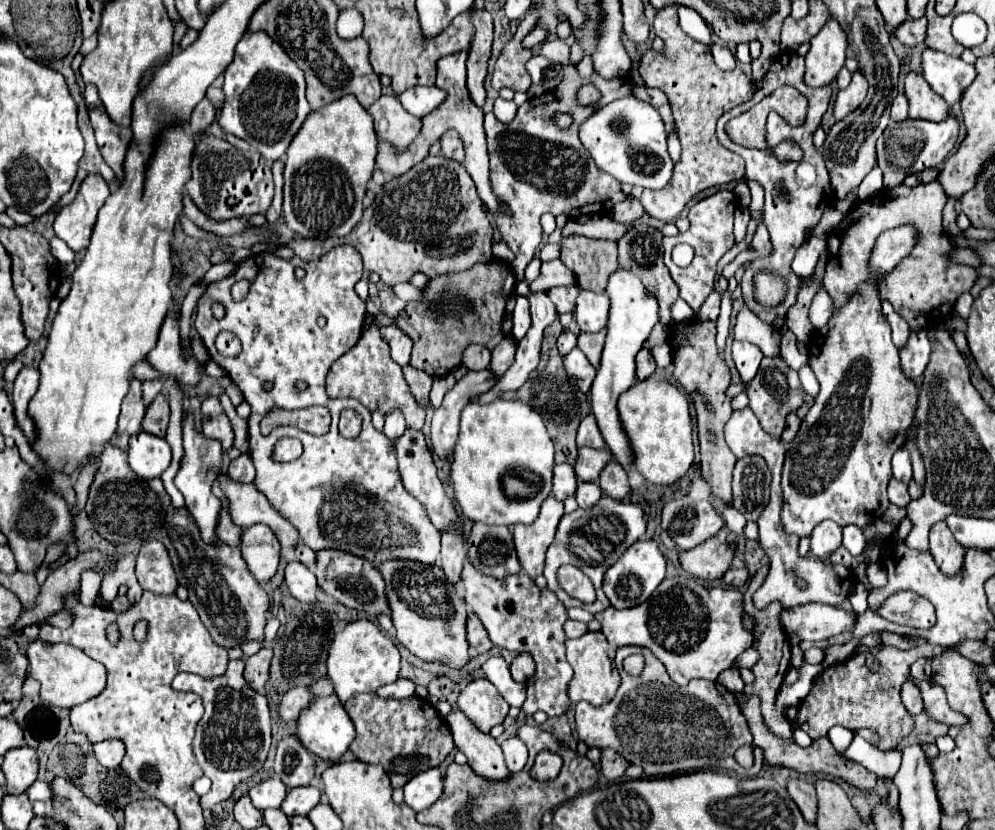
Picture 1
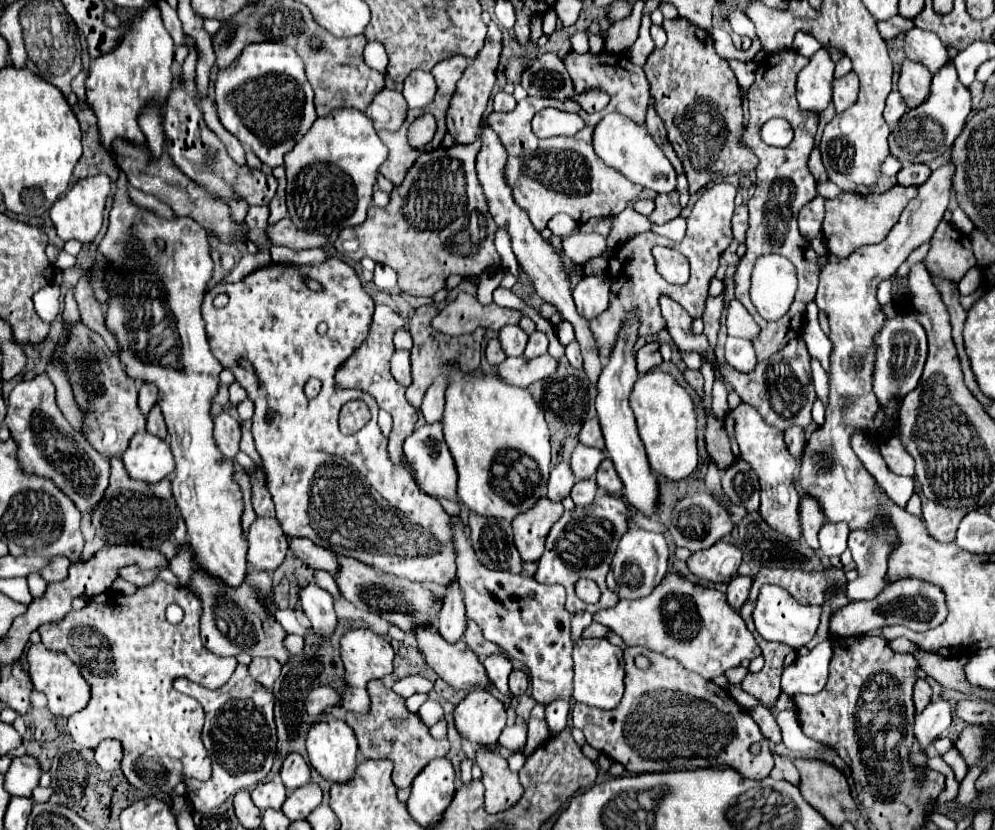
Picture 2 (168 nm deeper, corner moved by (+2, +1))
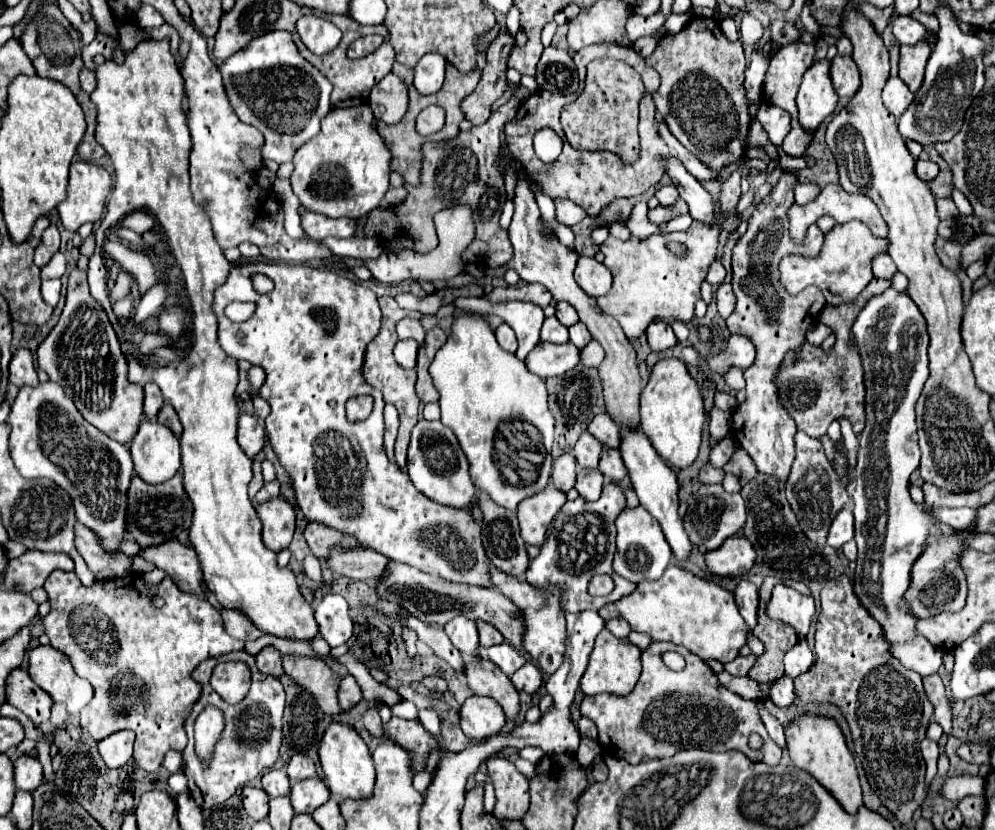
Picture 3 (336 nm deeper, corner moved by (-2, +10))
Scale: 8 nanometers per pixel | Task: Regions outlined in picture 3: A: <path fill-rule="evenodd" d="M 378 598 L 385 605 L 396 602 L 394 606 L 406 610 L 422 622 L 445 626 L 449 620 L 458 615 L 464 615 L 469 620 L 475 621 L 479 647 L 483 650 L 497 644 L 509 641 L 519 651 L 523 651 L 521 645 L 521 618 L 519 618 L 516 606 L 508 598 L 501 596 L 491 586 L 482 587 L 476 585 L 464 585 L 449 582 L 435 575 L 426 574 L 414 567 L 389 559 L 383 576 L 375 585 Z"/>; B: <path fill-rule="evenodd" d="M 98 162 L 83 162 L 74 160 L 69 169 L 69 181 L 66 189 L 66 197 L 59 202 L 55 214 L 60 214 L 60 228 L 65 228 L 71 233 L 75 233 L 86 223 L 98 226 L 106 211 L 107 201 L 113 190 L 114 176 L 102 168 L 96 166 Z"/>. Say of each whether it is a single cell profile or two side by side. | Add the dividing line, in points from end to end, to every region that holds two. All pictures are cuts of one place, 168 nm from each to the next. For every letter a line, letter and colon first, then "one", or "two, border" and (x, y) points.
A: two, border (475, 621), (477, 619), (487, 621), (505, 640)
B: one

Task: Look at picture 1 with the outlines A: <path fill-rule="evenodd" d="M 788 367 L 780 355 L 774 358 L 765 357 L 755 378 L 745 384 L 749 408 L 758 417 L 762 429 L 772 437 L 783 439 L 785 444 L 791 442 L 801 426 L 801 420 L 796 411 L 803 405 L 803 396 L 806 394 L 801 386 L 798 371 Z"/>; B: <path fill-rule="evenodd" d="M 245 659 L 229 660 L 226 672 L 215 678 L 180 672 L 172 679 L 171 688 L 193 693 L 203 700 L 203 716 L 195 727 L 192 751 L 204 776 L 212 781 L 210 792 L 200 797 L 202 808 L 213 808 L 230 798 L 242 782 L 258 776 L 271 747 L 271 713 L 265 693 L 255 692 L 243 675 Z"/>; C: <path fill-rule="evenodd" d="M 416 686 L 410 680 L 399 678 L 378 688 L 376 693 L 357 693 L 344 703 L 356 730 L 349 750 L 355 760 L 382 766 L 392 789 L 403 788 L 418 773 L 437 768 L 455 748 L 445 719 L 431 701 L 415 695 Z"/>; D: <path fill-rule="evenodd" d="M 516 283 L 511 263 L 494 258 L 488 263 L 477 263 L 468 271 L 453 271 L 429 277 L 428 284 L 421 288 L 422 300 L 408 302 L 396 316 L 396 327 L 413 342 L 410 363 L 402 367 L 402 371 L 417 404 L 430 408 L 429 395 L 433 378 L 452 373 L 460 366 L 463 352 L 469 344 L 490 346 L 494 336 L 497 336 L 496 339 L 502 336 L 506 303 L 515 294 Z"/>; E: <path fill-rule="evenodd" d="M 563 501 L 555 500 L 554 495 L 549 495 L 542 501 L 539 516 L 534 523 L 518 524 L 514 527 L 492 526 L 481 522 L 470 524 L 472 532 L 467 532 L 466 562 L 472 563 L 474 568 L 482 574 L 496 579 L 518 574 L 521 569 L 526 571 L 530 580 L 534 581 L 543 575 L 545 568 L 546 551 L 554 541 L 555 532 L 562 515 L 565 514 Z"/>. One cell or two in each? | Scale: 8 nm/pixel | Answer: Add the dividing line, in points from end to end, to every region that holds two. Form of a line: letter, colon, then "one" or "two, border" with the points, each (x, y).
A: two, border (795, 411), (791, 411), (785, 417), (781, 438)
B: one
C: two, border (374, 693), (385, 698), (400, 698), (414, 695)
D: two, border (409, 365), (425, 371), (432, 378)
E: two, border (512, 528), (512, 541), (521, 568)

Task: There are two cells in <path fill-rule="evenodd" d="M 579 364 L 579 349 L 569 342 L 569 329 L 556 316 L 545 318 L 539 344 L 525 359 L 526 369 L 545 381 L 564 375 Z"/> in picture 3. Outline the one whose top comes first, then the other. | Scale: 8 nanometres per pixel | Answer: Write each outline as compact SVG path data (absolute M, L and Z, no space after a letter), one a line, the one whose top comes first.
M556 316L547 317L540 330L539 342L565 344L569 342L569 329L563 326Z
M539 342L525 359L526 369L544 381L550 377L564 375L579 364L579 349L573 346L572 342Z

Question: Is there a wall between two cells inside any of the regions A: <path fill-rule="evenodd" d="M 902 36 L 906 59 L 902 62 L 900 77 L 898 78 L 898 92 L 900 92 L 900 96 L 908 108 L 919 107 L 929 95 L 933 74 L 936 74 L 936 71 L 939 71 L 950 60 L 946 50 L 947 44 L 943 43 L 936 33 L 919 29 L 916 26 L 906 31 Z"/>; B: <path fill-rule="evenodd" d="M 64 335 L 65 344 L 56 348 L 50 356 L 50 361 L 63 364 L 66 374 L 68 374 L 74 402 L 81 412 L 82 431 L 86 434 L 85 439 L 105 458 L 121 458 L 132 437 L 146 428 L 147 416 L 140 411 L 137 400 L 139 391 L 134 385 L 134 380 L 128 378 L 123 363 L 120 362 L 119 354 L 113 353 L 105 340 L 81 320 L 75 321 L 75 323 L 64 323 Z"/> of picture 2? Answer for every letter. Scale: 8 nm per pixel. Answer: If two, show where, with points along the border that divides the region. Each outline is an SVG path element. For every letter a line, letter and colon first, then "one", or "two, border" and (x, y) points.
A: two, border (906, 58), (920, 62), (932, 74)
B: one

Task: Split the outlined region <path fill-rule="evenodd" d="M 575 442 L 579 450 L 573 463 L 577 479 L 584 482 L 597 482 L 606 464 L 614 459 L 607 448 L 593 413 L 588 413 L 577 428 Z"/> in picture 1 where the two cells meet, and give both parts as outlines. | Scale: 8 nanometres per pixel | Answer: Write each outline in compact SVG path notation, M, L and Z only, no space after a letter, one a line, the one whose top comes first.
M588 413L588 415L586 415L580 422L580 425L577 428L575 442L577 447L589 447L596 449L607 448L607 444L600 433L598 423L593 416L593 413Z
M579 447L573 468L577 479L584 482L597 482L606 464L614 459L608 448L596 449Z

